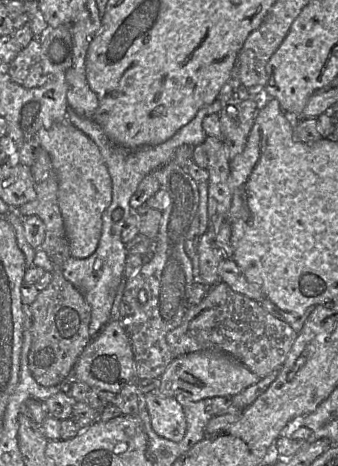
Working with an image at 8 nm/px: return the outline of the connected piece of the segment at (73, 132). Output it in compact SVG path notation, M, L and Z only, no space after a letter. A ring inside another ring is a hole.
M68 121L56 123L49 129L40 129L34 139L48 153L57 178L57 200L70 256L88 258L97 249L102 234L102 214L112 201L112 181L99 148Z

